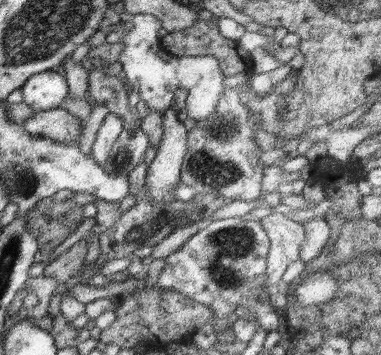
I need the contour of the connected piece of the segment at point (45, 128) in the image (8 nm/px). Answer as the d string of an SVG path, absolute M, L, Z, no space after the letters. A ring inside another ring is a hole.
M62 108L34 111L26 121L22 122L24 130L34 136L49 138L63 145L77 144L78 133L83 124Z

